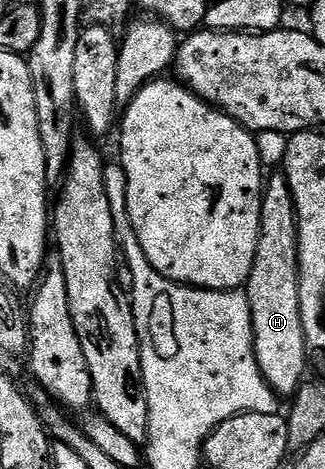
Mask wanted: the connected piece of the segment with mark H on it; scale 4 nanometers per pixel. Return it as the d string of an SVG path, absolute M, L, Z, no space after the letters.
M286 174L272 175L275 176L266 180L263 189L257 253L245 284L245 294L253 317L257 365L276 395L291 397L305 382L303 374L309 371L305 329L301 325L299 218Z

